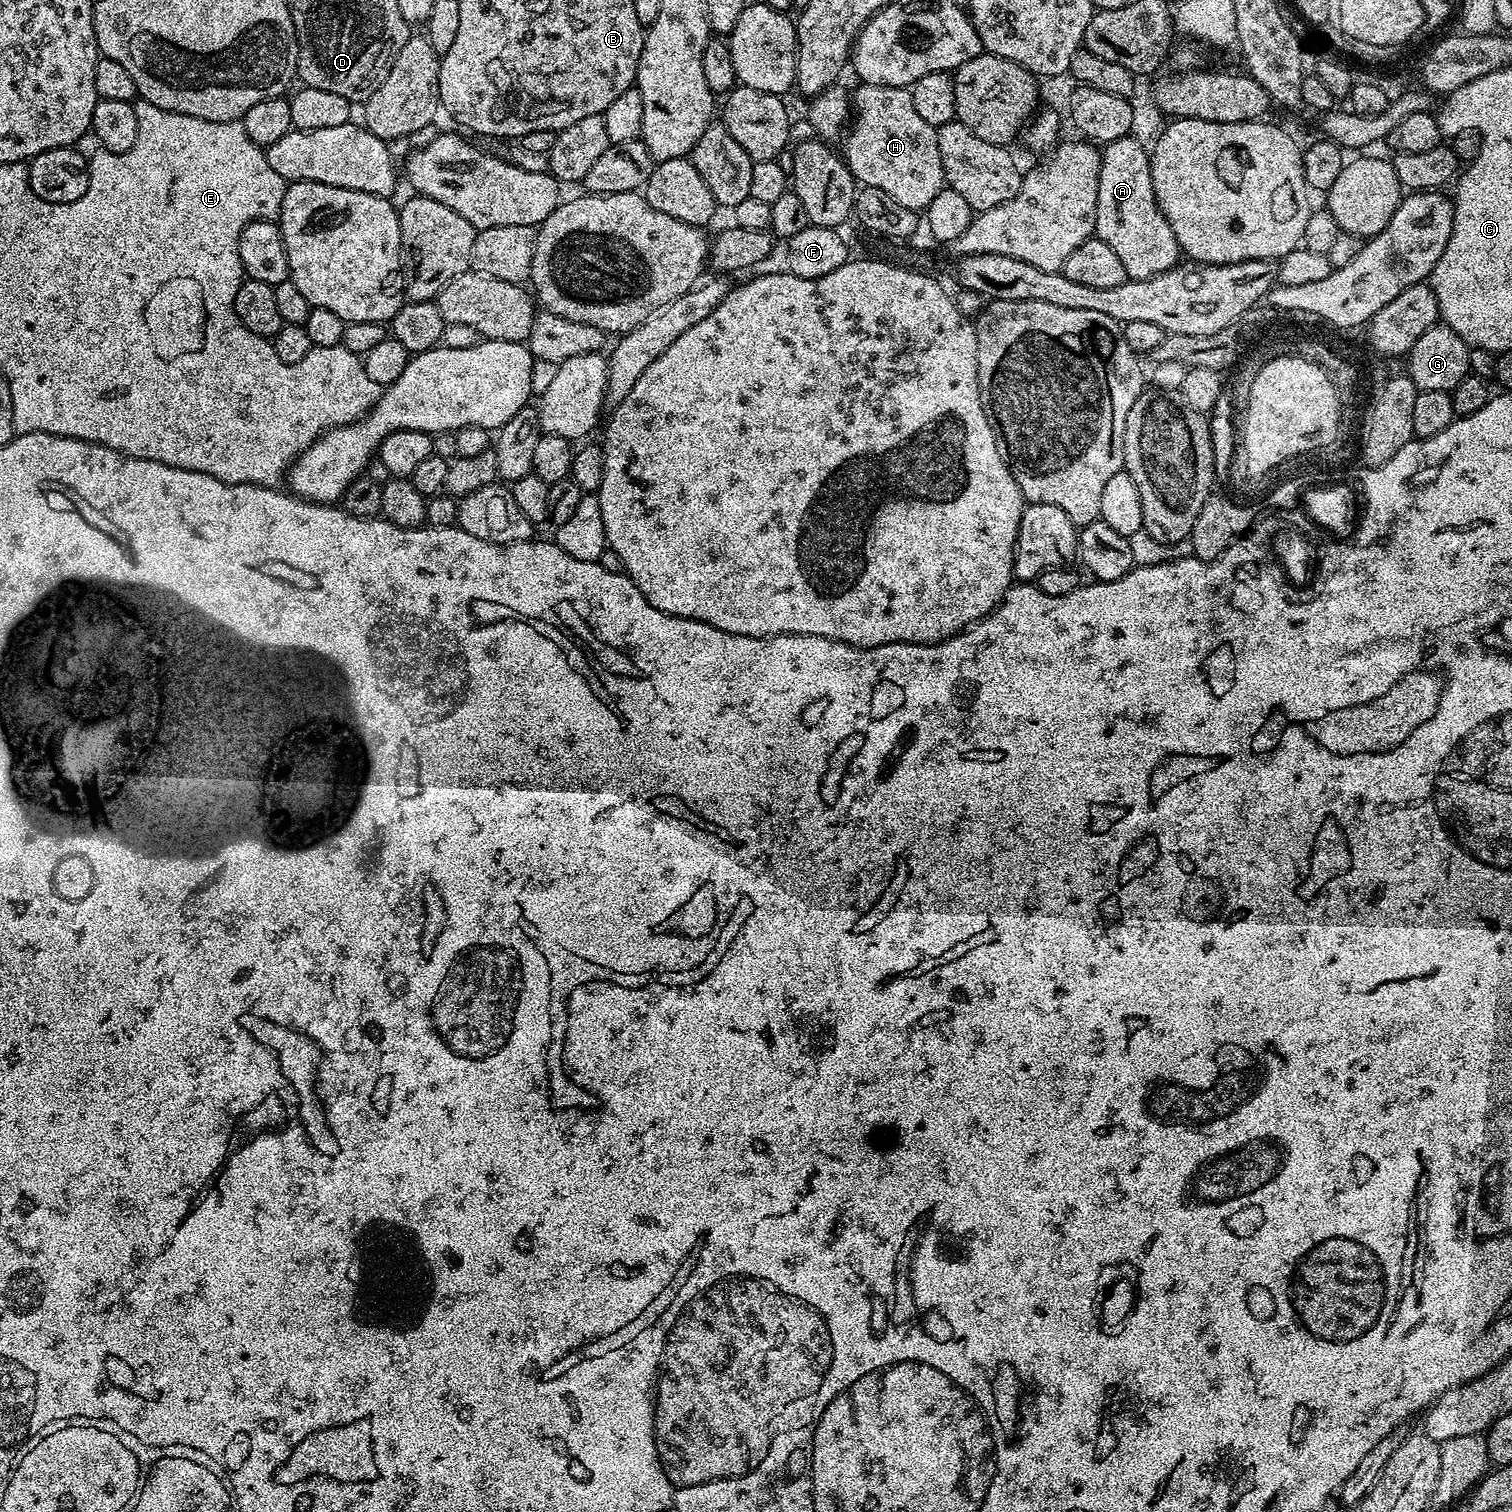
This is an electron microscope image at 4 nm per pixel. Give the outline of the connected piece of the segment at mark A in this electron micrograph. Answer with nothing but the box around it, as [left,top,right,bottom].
[1094,135,1181,280]

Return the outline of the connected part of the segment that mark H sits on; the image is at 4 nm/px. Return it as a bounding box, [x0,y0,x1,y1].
[842,83,946,213]

